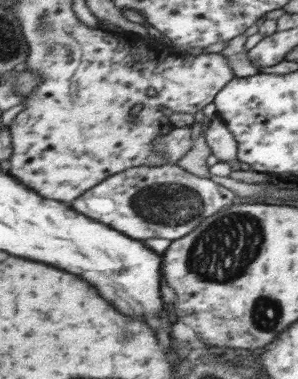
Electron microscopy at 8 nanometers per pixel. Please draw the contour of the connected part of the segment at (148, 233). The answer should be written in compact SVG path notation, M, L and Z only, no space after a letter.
M179 165L138 166L106 178L70 204L75 211L103 222L129 238L174 241L189 234L208 216L232 205L236 194L210 178L191 174Z

